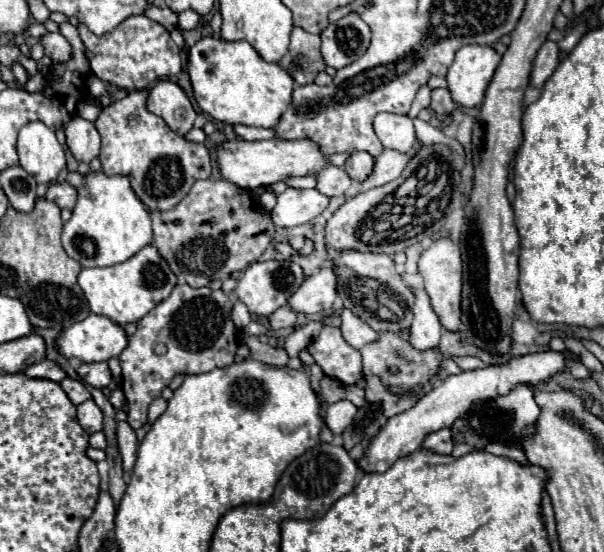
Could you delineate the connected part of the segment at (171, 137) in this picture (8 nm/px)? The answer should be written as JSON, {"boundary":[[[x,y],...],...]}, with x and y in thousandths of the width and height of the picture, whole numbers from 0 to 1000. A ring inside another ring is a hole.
{"boundary":[[[242,163],[215,167],[209,178],[166,199],[156,228],[169,250],[166,293],[175,319],[209,319],[219,344],[248,380],[281,380],[318,341],[325,326],[348,322],[351,293],[338,261],[305,254],[278,225],[242,199]]]}

